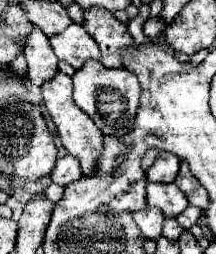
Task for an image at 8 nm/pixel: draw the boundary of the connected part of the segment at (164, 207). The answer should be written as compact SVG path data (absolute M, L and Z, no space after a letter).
M147 183L147 203L159 207L165 217L177 217L189 203L173 183Z

